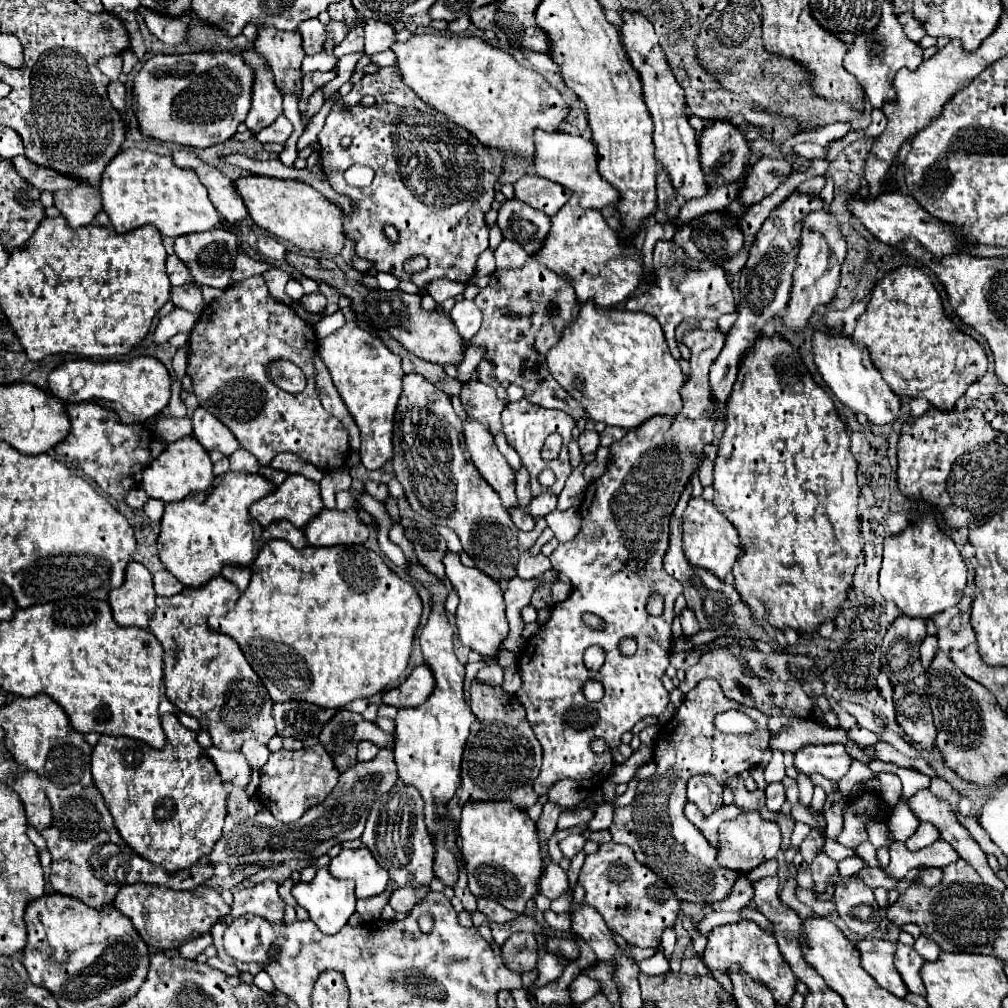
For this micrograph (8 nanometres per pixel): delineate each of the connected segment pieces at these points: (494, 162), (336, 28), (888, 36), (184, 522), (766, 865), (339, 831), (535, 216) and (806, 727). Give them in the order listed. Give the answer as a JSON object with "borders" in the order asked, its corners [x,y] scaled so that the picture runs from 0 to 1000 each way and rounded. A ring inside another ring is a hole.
{"borders":[[[[394,65],[379,66],[374,73],[360,75],[344,95],[338,95],[334,103],[330,103],[320,129],[316,131],[318,143],[318,161],[320,171],[328,187],[336,192],[344,192],[352,202],[350,210],[340,212],[340,232],[352,242],[352,252],[370,260],[374,268],[382,268],[392,272],[394,278],[408,278],[416,286],[422,286],[426,280],[443,276],[453,280],[463,280],[471,272],[471,260],[475,252],[485,244],[485,224],[481,220],[481,212],[487,208],[491,183],[497,175],[499,153],[493,149],[485,149],[477,145],[463,129],[449,125],[441,115],[434,113],[434,109],[426,109],[418,97],[406,89],[399,80]],[[388,89],[388,95],[378,95],[376,91]],[[370,93],[372,107],[362,107],[358,97]],[[340,135],[348,135],[350,143],[340,149],[336,145]],[[350,163],[364,163],[372,169],[372,177],[364,187],[350,187],[342,183],[340,171]],[[382,222],[392,224],[394,240],[386,240],[382,234]],[[410,254],[422,254],[426,258],[424,268],[418,270],[402,270],[400,260]]],[[[328,20],[324,26],[322,26],[322,36],[330,40],[330,46],[338,44],[344,36],[344,26],[340,22],[334,22],[334,20]]],[[[878,2],[876,6],[876,14],[874,14],[874,22],[872,26],[862,32],[860,36],[852,36],[850,42],[846,46],[842,46],[842,52],[838,56],[838,69],[842,73],[846,73],[852,81],[852,85],[856,87],[860,99],[864,101],[866,107],[876,107],[878,101],[888,101],[890,93],[886,83],[888,73],[894,67],[902,67],[902,69],[910,69],[916,62],[916,50],[908,44],[902,42],[894,30],[894,24],[890,22],[890,14],[886,12],[886,6],[882,2]]],[[[225,468],[214,473],[205,487],[191,488],[178,498],[164,500],[156,532],[156,546],[164,565],[184,581],[201,581],[211,571],[217,571],[223,560],[251,560],[259,522],[247,512],[247,502],[269,486],[271,480],[257,470]]],[[[766,852],[751,859],[749,862],[742,866],[741,870],[745,875],[749,875],[755,871],[770,868],[771,861],[771,854]]],[[[382,742],[376,744],[376,748],[366,756],[354,756],[346,764],[342,764],[330,782],[330,786],[314,800],[314,804],[307,804],[299,813],[283,817],[271,812],[267,804],[257,804],[253,812],[243,813],[241,817],[235,817],[227,827],[221,827],[217,835],[213,837],[211,845],[207,847],[207,853],[211,859],[225,857],[225,859],[243,859],[243,857],[279,857],[285,853],[305,853],[305,851],[316,851],[324,847],[332,837],[340,837],[342,833],[356,831],[362,821],[362,813],[366,810],[366,804],[370,796],[384,788],[392,776],[396,774],[394,760],[390,756],[390,744]]],[[[509,196],[495,206],[493,222],[501,236],[511,238],[525,254],[529,254],[539,246],[547,226],[547,216]]],[[[765,710],[765,742],[775,746],[789,746],[799,738],[824,738],[832,736],[840,740],[838,724],[816,722],[805,714],[793,714],[787,710]]]]}

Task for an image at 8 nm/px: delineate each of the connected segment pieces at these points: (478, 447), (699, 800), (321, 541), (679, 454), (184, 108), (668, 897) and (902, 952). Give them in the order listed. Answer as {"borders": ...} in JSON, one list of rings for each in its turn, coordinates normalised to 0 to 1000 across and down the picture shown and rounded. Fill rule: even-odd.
{"borders":[[[[463,417],[461,421],[461,435],[463,435],[463,444],[467,448],[469,460],[477,468],[477,472],[485,478],[485,482],[495,490],[499,502],[503,506],[521,506],[513,498],[511,490],[511,468],[503,460],[501,452],[493,446],[489,438],[489,431],[481,427],[475,419]]],[[[691,768],[682,778],[682,792],[703,810],[717,800],[717,780],[703,768]]],[[[346,488],[334,490],[334,504],[320,504],[318,510],[307,516],[301,524],[307,542],[332,542],[332,540],[360,540],[366,532],[366,524],[356,516],[352,496]]],[[[686,327],[678,333],[678,341],[686,347],[686,373],[676,383],[680,389],[678,405],[668,415],[654,413],[644,415],[632,423],[632,427],[622,429],[620,435],[606,442],[608,458],[602,468],[586,478],[580,488],[580,496],[576,500],[576,514],[578,524],[576,528],[561,540],[555,540],[551,548],[545,552],[547,562],[564,571],[566,575],[566,589],[563,595],[547,601],[545,615],[535,623],[535,629],[523,635],[523,641],[515,649],[515,669],[517,669],[517,683],[511,687],[513,694],[523,706],[523,714],[539,740],[539,760],[529,778],[531,786],[543,788],[545,782],[559,772],[570,774],[578,784],[594,782],[608,762],[606,744],[616,738],[616,728],[624,726],[634,714],[640,710],[654,710],[660,700],[664,698],[664,687],[656,679],[656,671],[664,661],[664,647],[666,647],[666,617],[670,613],[668,601],[670,593],[678,589],[676,577],[660,569],[656,563],[656,554],[660,552],[660,542],[664,538],[664,512],[674,498],[676,488],[684,480],[686,472],[691,468],[699,448],[697,444],[707,438],[709,421],[713,415],[713,407],[709,403],[709,393],[703,385],[703,363],[713,353],[715,345],[719,343],[719,331],[713,327],[699,329],[699,327]],[[646,587],[654,587],[660,593],[660,607],[658,611],[644,611],[640,605],[642,593]],[[578,609],[590,609],[598,615],[598,623],[590,625],[578,617]],[[616,633],[630,633],[632,647],[628,651],[618,651],[614,647]],[[584,641],[596,641],[600,645],[600,659],[588,667],[578,657],[578,647]],[[582,675],[594,675],[600,683],[600,690],[594,696],[584,696],[578,690],[578,679]],[[588,732],[596,732],[602,736],[604,744],[598,748],[590,748],[586,744]]],[[[239,50],[156,54],[148,58],[132,81],[132,109],[146,137],[188,147],[207,147],[229,137],[243,119],[249,101],[251,71],[239,62]]],[[[594,837],[594,843],[580,851],[574,877],[580,881],[580,897],[588,899],[600,911],[604,923],[626,938],[654,942],[658,923],[668,921],[675,908],[676,895],[668,883],[642,859],[634,857],[628,843],[618,837]]],[[[890,935],[890,942],[888,942],[888,960],[890,964],[894,966],[898,978],[902,984],[906,986],[914,986],[916,988],[916,974],[914,974],[914,968],[912,968],[912,962],[916,958],[916,950],[904,940],[904,938],[898,938],[894,935]]]]}

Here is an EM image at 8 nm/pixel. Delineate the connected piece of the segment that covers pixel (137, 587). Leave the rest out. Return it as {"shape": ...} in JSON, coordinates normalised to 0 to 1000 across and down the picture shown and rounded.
{"shape":[[[128,558],[124,577],[108,587],[106,597],[118,621],[138,621],[146,625],[154,605],[154,591],[150,567],[138,558]]]}

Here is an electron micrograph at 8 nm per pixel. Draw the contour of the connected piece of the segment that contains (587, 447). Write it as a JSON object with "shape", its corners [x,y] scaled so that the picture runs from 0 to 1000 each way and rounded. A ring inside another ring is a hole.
{"shape":[[[580,427],[574,433],[574,444],[576,448],[590,448],[594,442],[594,431],[590,427]]]}

